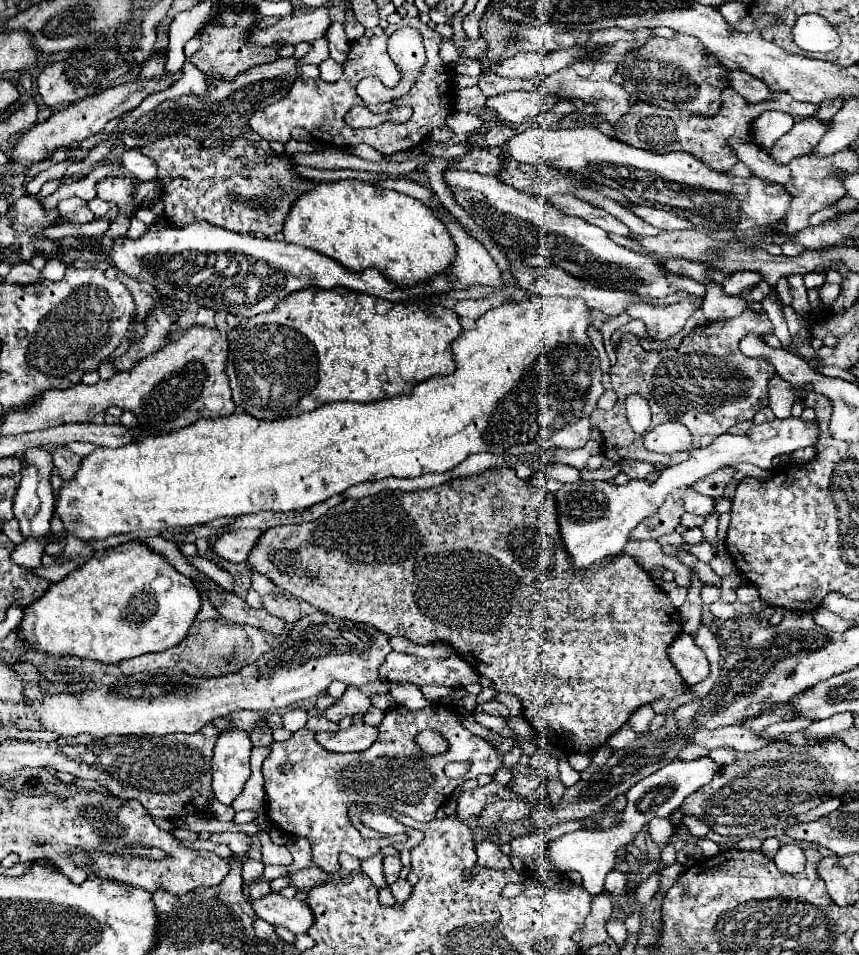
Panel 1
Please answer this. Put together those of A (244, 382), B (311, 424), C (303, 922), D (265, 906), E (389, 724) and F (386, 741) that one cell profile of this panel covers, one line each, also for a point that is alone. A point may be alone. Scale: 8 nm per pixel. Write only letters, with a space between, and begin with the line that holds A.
A
B
C D
E F

